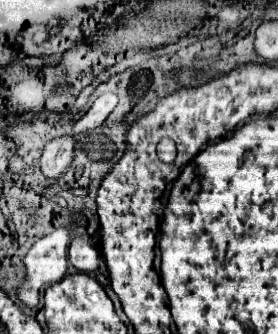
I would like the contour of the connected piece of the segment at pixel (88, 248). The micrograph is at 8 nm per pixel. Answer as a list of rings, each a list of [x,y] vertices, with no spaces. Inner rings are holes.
[[[72,244],[68,260],[80,272],[94,272],[100,262],[100,252],[92,244]]]

